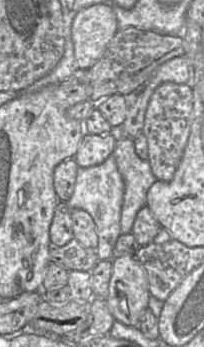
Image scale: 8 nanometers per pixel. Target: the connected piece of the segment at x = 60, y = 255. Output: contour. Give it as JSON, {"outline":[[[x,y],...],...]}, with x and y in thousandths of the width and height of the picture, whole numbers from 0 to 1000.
{"outline":[[[368,686],[309,709],[255,709],[240,752],[343,778],[446,781],[485,752],[471,718],[422,715]]]}

